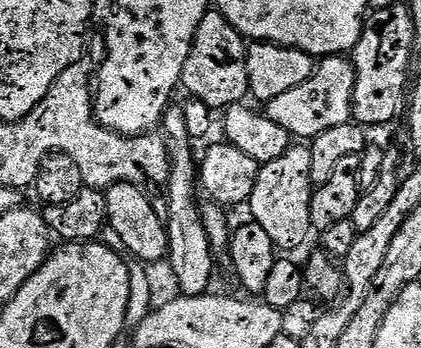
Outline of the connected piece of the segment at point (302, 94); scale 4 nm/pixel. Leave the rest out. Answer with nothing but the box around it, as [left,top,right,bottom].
[266,55,356,141]

